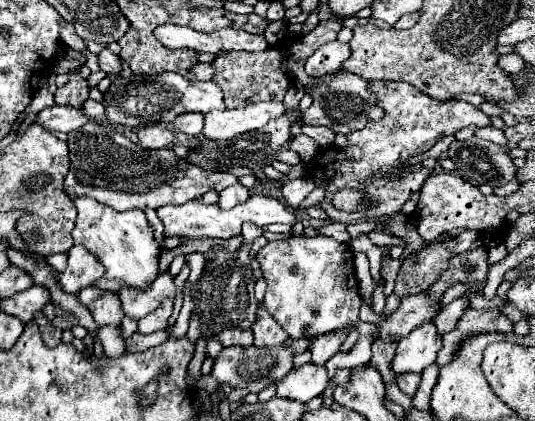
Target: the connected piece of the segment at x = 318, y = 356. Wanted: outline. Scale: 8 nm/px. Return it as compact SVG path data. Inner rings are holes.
M336 330L336 332L328 332L324 336L320 336L314 346L312 346L312 364L316 366L324 366L338 350L340 350L340 344L344 342L346 334L342 330Z

